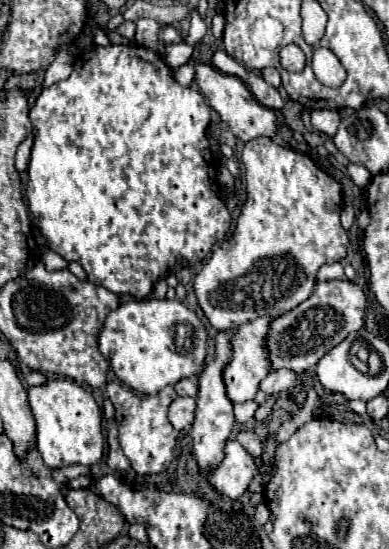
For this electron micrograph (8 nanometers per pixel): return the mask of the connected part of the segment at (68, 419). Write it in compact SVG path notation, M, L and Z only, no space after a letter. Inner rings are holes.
M49 378L41 386L31 386L27 398L37 426L37 448L49 468L61 468L67 464L91 466L101 460L101 410L89 390L65 378Z

